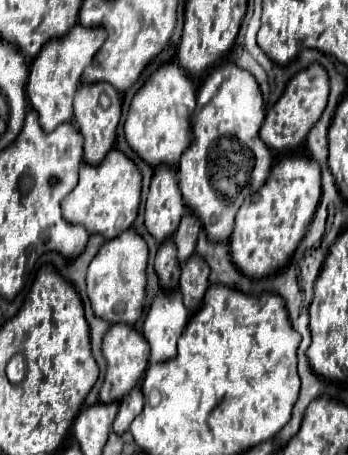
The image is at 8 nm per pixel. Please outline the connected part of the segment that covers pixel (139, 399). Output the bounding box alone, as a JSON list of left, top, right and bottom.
[113,388,143,434]

